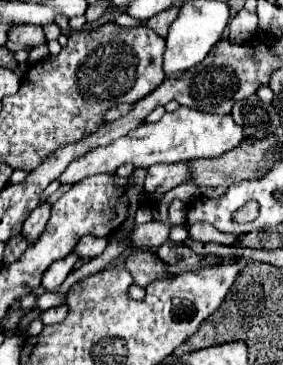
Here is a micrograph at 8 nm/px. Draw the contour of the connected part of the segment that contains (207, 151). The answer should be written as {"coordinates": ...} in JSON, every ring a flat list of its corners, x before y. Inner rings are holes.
{"coordinates":[[180,106,176,112,164,114,160,122,148,124,130,130,124,138,118,138,110,146,100,146,88,152,86,156,74,160,62,174,60,184,78,184,80,180,102,174,102,172,116,172,118,166,130,162,136,168,150,168,152,164,174,164,194,158,216,158,236,146,244,140,244,134,240,126,234,124,232,116,218,116,218,114,202,114,198,110,190,110,186,106]]}

